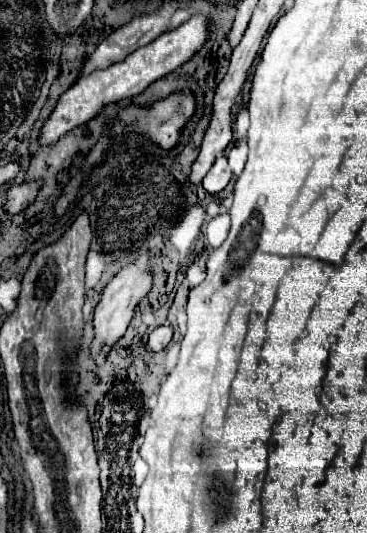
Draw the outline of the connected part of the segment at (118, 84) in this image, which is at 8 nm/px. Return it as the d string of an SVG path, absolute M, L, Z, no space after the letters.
M192 16L184 24L180 24L178 28L160 34L150 44L146 44L140 50L128 54L122 62L112 64L106 70L96 70L86 78L80 78L72 88L68 88L58 98L52 114L46 118L44 126L40 128L38 144L40 146L52 146L64 134L74 130L76 126L82 126L88 120L92 120L104 106L120 102L120 100L130 100L132 96L138 96L146 86L160 80L164 74L176 70L180 64L184 64L188 58L192 58L204 46L206 38L208 38L208 20L204 16Z

